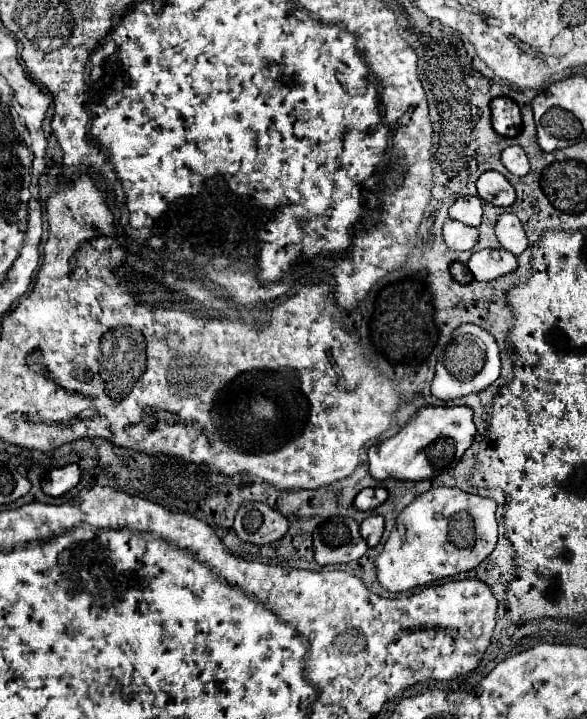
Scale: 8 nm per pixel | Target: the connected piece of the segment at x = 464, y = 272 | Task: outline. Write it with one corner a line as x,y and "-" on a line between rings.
454,262
452,266
450,266
450,276
458,282
458,284
470,284
474,278
470,276
470,272
468,272
468,268
462,264
462,262

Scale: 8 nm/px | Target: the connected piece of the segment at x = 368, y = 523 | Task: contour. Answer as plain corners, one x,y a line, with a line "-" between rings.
380,514
368,516
360,524
360,534
362,534
362,538
366,540
366,544
370,548
374,548
378,544
378,540
382,538
382,532
384,532
384,516
380,516

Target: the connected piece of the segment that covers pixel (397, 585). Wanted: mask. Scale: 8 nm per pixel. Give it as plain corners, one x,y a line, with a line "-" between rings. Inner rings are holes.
432,488
416,496
398,516
404,526
404,534
394,528
384,550
374,560
378,582
388,592
406,592
476,568
494,550
498,540
498,522
494,512
494,500
462,492
460,488
-
450,540
456,540
456,546

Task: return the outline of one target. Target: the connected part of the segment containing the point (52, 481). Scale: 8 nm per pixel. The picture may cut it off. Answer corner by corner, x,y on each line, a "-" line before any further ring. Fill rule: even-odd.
66,464
62,468
50,470
42,478
42,490
48,496
62,496
70,488
74,488
80,482
80,468
76,464

